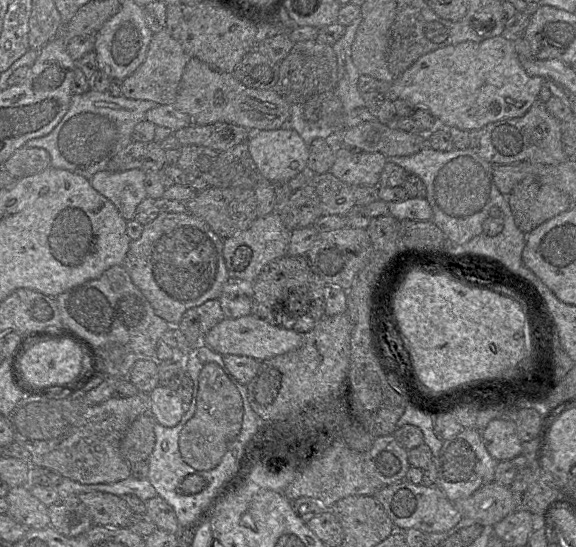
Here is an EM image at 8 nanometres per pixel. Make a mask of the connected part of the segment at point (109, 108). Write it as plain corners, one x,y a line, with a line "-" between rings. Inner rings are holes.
90,89
86,93
72,95
67,113
48,135
31,139
23,147
45,149
50,155
51,167
65,169
90,180
95,173
106,170
108,162
133,142
134,127
145,120
148,110
158,105
152,101
128,99
124,96
114,97
109,92
101,93

